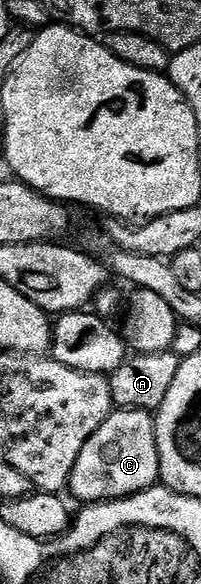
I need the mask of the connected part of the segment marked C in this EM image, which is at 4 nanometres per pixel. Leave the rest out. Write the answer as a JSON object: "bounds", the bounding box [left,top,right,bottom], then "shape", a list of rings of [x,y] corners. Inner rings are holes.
{"bounds":[69,408,159,505],"shape":[[[116,408],[105,419],[105,423],[101,423],[101,427],[93,431],[89,443],[81,447],[81,455],[77,455],[77,463],[73,467],[69,493],[83,501],[79,503],[99,505],[102,501],[119,501],[134,493],[144,493],[146,489],[156,488],[159,484],[159,452],[154,416],[146,409]]]}

